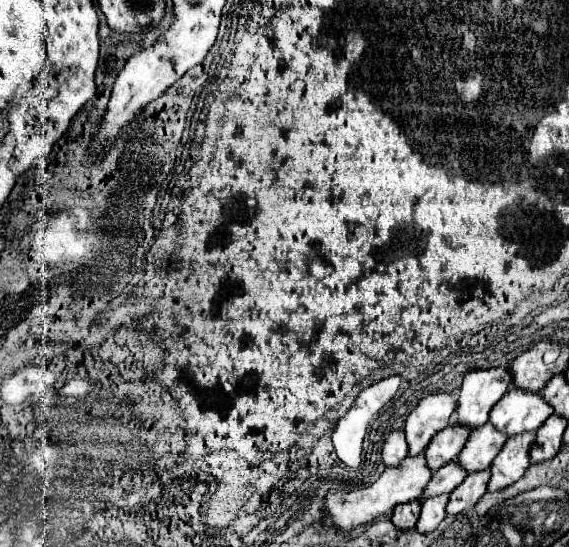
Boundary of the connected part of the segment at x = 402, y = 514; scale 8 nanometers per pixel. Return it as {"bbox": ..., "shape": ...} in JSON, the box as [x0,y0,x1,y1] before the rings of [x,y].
{"bbox":[392,501,420,529],"shape":[[[418,501],[396,505],[394,515],[392,515],[392,523],[396,525],[396,529],[414,529],[418,515],[420,515],[420,503]]]}

